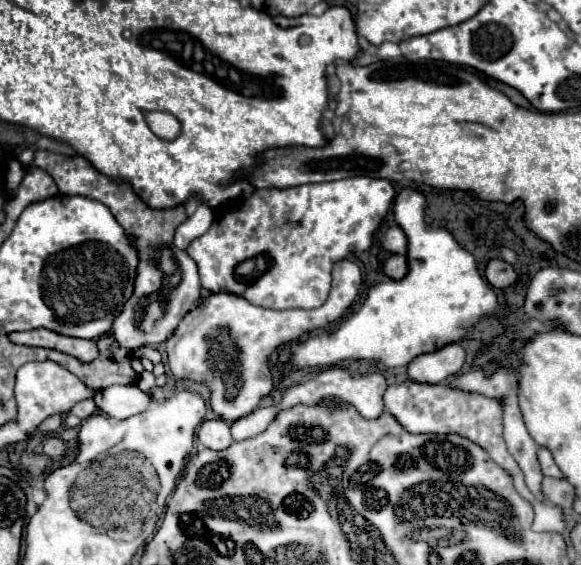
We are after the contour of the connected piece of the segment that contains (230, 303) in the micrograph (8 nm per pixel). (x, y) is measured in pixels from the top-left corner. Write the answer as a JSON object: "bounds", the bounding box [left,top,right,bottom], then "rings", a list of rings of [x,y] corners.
{"bounds":[167,259,363,421],"rings":[[[343,259],[333,267],[333,287],[329,299],[319,309],[265,309],[249,303],[233,293],[211,293],[201,301],[201,309],[195,315],[193,325],[183,335],[171,335],[167,339],[167,359],[175,377],[203,383],[211,389],[211,409],[225,421],[235,421],[249,415],[259,403],[275,389],[275,381],[269,367],[269,357],[281,345],[299,339],[305,333],[323,329],[345,313],[355,301],[363,275],[361,269]]]}

